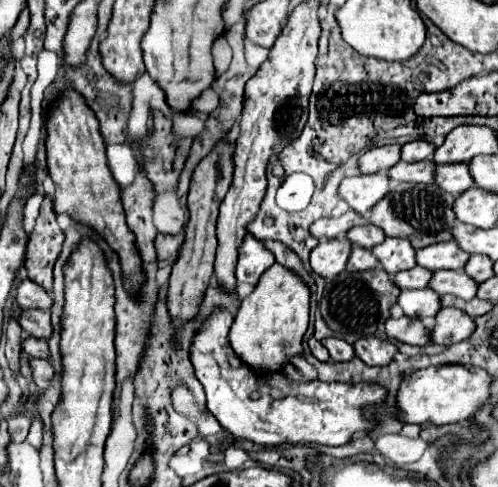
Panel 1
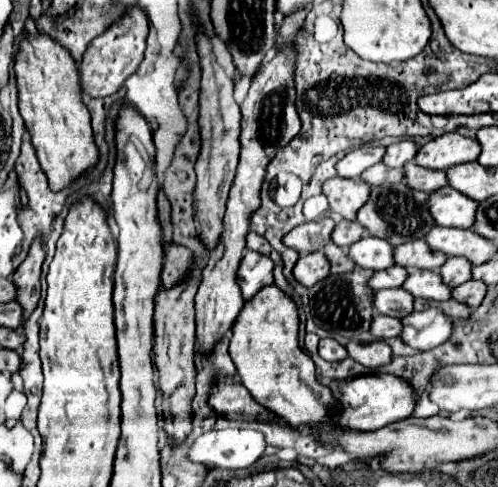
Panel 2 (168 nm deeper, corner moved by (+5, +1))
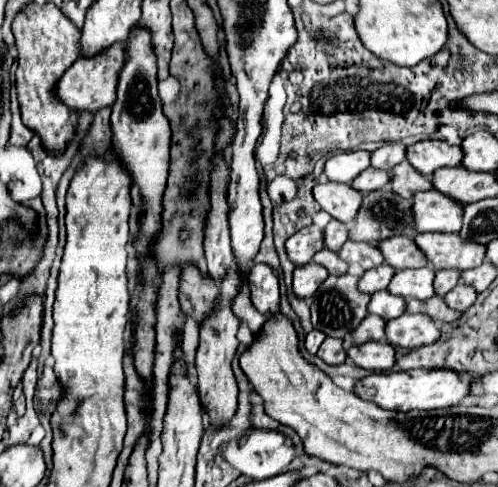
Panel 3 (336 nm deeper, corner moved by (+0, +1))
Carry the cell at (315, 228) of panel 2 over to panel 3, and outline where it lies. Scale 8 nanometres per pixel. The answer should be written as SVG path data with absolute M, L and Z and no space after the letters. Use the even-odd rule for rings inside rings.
M316 225L300 229L286 241L286 253L294 265L306 265L320 249L324 249L324 231Z

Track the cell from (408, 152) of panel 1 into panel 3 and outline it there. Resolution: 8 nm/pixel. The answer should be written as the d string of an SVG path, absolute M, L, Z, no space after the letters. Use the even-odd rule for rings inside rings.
M386 143L372 153L372 167L390 171L406 159L406 147L402 143Z

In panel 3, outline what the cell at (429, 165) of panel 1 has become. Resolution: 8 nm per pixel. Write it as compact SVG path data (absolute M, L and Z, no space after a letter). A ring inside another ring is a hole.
M368 167L366 171L362 171L356 181L352 181L352 187L360 193L368 193L368 191L376 191L376 189L382 189L390 183L392 175L388 171L382 171L382 169L374 169L374 167Z

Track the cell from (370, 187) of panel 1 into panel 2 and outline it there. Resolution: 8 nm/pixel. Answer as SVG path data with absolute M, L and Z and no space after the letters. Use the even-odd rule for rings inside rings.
M333 177L323 183L323 195L329 201L329 209L349 221L355 219L357 211L369 199L369 191L369 185L361 179Z

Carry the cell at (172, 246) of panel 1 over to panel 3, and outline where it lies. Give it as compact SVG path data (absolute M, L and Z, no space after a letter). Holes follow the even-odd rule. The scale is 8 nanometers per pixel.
M188 263L180 273L178 299L186 317L194 317L198 323L212 311L218 295L218 283L204 275L196 265Z

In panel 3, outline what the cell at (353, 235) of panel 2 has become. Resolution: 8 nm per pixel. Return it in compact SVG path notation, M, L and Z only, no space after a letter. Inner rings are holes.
M332 219L326 229L324 229L324 241L326 247L330 247L332 251L340 251L340 247L348 241L348 227L344 223L336 223L336 219Z

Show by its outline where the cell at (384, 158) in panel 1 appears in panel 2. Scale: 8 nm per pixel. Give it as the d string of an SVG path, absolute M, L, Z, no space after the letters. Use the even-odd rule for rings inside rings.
M373 145L349 151L341 161L337 161L337 165L335 165L337 175L347 177L347 179L355 179L365 169L369 169L375 163L379 163L383 153L385 153L385 147L373 147Z

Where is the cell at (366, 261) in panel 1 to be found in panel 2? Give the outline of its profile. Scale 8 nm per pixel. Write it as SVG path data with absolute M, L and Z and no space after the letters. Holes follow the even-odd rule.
M329 243L329 245L325 245L325 247L323 247L323 253L325 253L325 257L329 259L331 273L339 275L339 273L353 271L355 263L353 263L353 261L347 257L347 253L345 253L341 247L337 247L335 243Z

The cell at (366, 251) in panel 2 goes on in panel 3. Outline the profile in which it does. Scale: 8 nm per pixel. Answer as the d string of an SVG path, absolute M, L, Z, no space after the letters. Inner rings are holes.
M348 241L338 253L346 263L358 263L362 269L372 269L384 263L384 257L380 249L374 243L360 243L360 241Z

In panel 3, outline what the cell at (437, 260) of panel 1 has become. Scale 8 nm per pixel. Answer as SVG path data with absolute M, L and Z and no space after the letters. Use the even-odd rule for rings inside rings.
M392 237L392 239L386 239L384 243L378 243L378 247L384 255L384 261L392 265L394 269L410 269L410 267L428 265L426 255L408 237Z

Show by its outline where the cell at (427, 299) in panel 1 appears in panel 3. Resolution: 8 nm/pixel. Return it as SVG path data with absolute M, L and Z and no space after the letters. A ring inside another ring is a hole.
M376 291L368 303L368 313L380 315L386 321L400 317L404 311L406 311L406 301L398 295L390 295L388 291Z

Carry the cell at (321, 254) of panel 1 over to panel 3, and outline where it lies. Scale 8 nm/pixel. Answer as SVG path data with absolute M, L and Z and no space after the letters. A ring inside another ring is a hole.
M314 261L300 265L294 269L294 293L298 297L308 299L310 295L314 295L314 291L320 287L320 283L324 283L326 277L328 277L328 271Z

